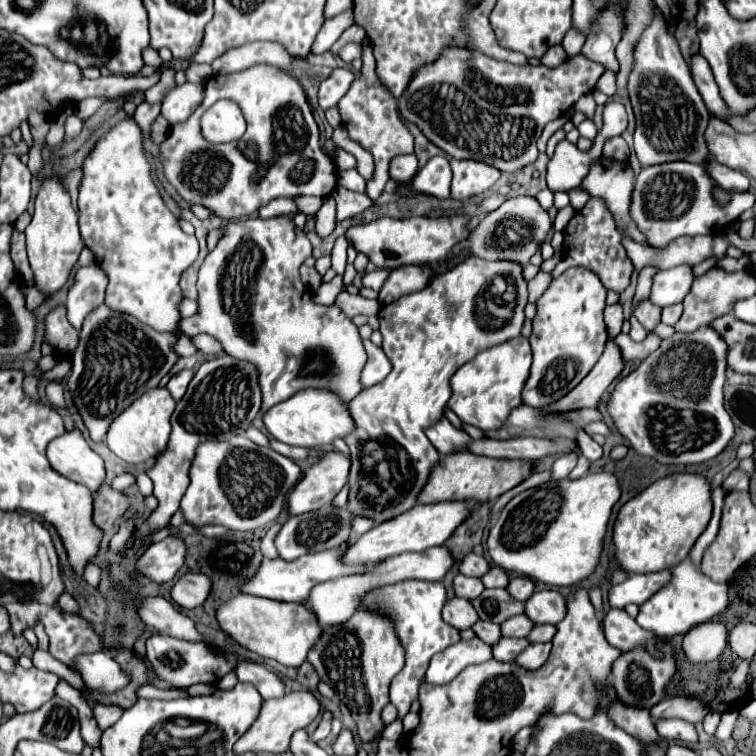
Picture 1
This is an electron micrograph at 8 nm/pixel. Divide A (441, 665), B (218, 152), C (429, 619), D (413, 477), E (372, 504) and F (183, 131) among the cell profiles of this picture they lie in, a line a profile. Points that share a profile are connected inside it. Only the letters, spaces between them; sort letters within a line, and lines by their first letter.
A
B F
C
D E

